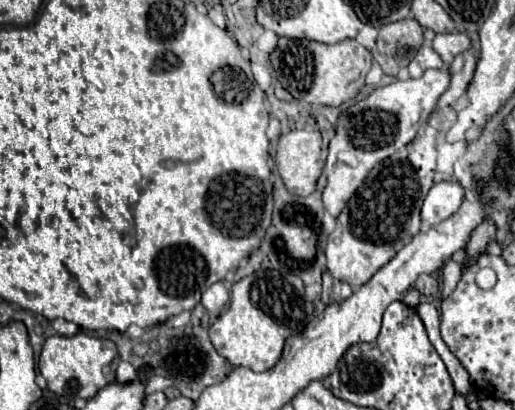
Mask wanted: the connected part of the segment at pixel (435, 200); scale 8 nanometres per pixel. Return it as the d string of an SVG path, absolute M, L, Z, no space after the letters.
M438 182L430 188L424 206L422 206L422 220L430 224L440 224L454 212L458 212L460 204L464 202L464 188L460 182Z

